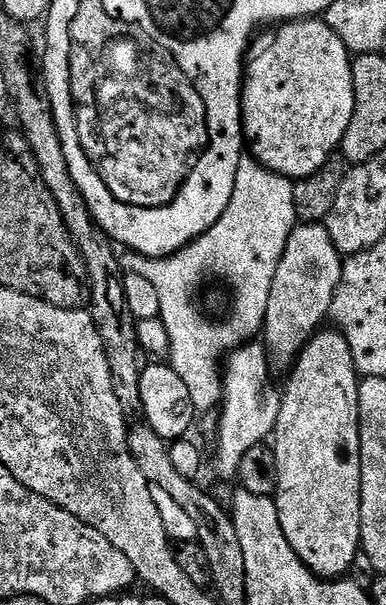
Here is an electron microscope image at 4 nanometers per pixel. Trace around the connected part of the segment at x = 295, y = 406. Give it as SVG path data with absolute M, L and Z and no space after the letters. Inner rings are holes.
M321 329L300 350L288 388L278 399L280 412L276 418L274 450L278 461L278 485L275 500L278 521L286 541L298 557L321 579L338 579L348 571L361 554L360 490L362 489L362 457L360 456L360 392L361 376L354 365L350 345L338 329Z

